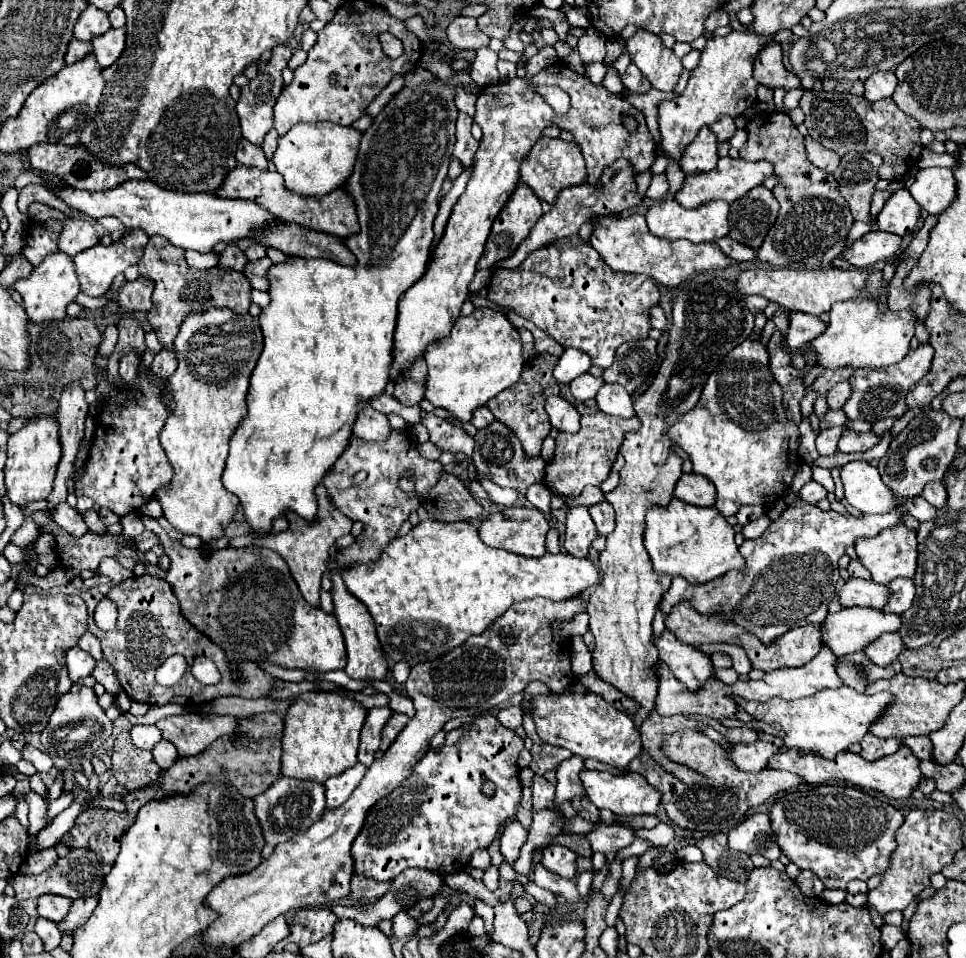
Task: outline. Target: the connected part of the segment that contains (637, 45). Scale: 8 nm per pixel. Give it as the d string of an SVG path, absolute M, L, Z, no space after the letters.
M638 29L636 35L626 41L626 49L654 89L672 91L676 87L682 73L682 61L672 49L664 47L658 35Z

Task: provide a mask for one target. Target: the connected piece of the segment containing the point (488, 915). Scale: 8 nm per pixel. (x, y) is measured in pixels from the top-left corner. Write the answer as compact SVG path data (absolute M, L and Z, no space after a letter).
M476 897L476 899L474 899L474 913L484 919L486 933L488 933L488 931L492 929L492 921L494 921L494 909L492 909L488 903L484 903L480 897Z

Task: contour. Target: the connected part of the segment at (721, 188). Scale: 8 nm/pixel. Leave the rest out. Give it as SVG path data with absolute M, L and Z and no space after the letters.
M724 157L724 159L718 159L718 165L708 173L686 175L682 189L674 195L674 199L686 209L694 209L694 207L702 205L704 201L714 201L714 199L722 199L722 201L732 203L734 199L740 199L744 193L748 193L752 187L760 185L770 175L772 175L772 165L768 165L768 161L750 163L750 161L744 161L740 157L738 159Z

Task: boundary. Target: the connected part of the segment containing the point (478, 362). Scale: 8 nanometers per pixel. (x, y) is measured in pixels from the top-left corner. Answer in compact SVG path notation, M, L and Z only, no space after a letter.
M477 308L468 317L458 317L452 333L438 343L430 345L426 355L428 363L428 385L426 385L426 399L434 403L436 407L448 409L454 413L460 421L470 421L472 411L486 405L488 399L496 397L506 387L512 387L522 373L524 359L522 359L522 341L518 335L518 329L496 309Z

